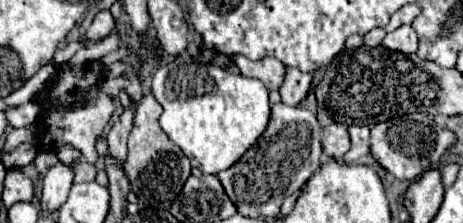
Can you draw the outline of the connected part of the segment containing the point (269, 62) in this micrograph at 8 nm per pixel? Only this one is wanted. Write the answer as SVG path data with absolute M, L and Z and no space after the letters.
M233 55L233 63L241 71L241 75L255 77L255 79L263 81L269 91L279 89L279 85L283 83L285 65L275 57L265 57L265 59L259 59L259 61L251 61L245 55Z

